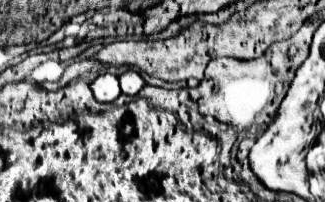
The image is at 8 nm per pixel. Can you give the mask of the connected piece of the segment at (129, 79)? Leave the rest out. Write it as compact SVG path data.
M127 70L125 74L121 74L119 82L121 82L121 92L127 96L135 96L145 86L145 80L135 70Z

